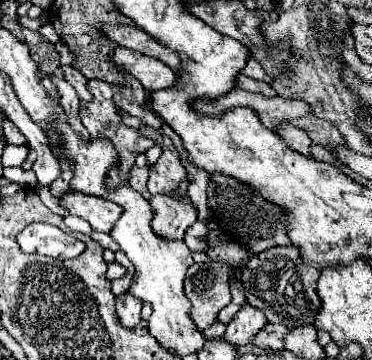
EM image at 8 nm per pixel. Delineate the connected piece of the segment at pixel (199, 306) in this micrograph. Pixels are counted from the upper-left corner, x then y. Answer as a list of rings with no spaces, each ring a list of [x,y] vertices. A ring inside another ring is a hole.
[[[223,262],[191,264],[185,276],[185,296],[191,302],[191,320],[199,330],[209,328],[223,306],[231,302],[229,266]]]

